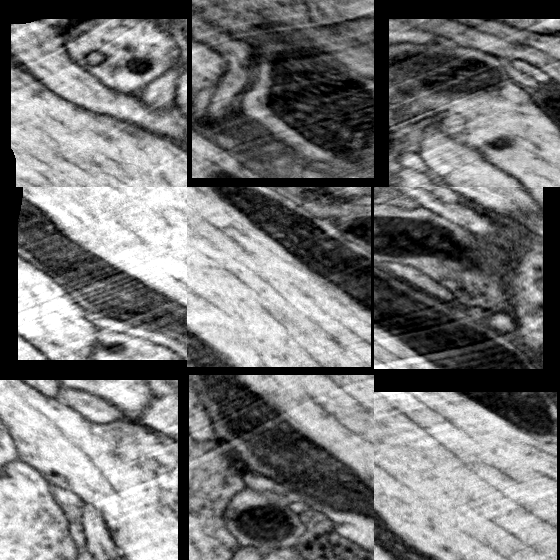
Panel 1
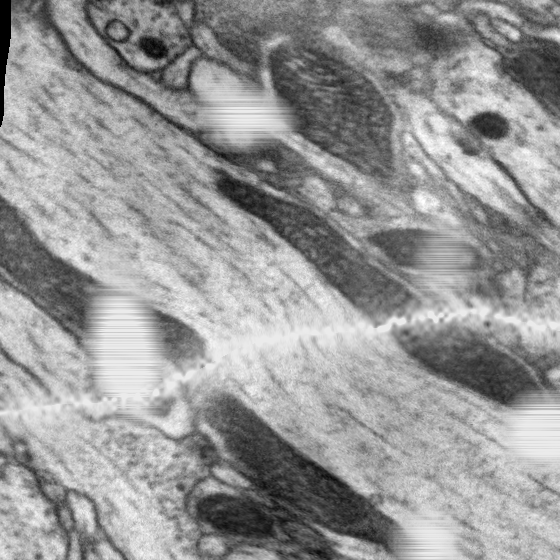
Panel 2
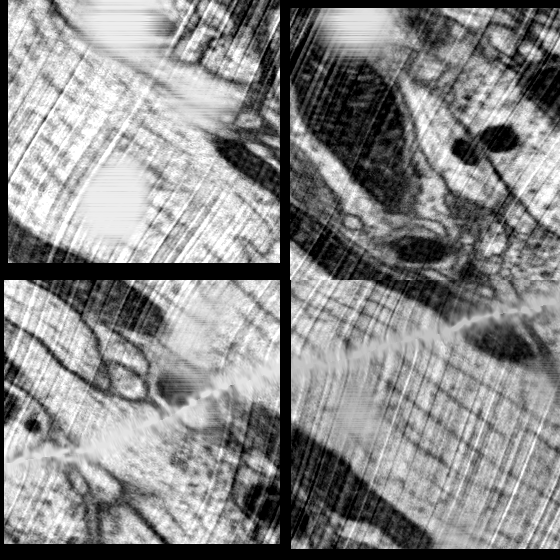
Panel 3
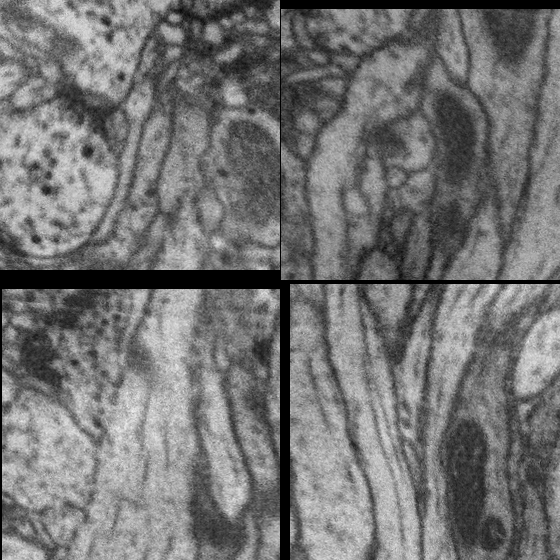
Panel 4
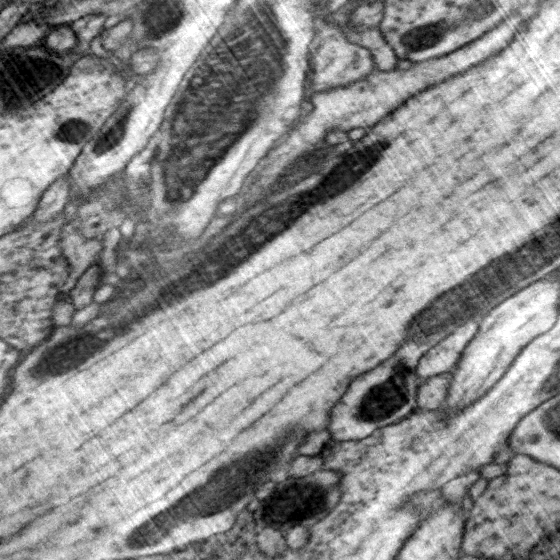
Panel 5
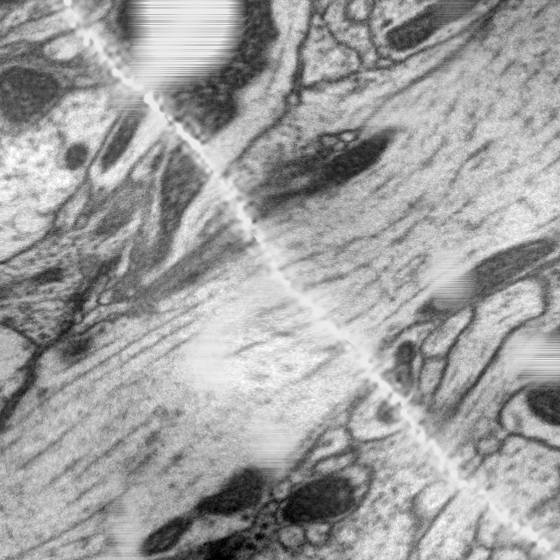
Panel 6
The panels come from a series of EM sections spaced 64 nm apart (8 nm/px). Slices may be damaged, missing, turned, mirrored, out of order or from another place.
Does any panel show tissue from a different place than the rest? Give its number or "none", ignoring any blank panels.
4

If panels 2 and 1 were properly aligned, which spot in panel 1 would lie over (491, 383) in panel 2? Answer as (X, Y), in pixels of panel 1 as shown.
(497, 399)

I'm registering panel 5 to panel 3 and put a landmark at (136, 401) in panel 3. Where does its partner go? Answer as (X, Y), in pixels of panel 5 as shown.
(430, 411)

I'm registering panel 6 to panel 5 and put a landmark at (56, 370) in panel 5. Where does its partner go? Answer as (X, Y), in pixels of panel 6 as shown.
(69, 362)

